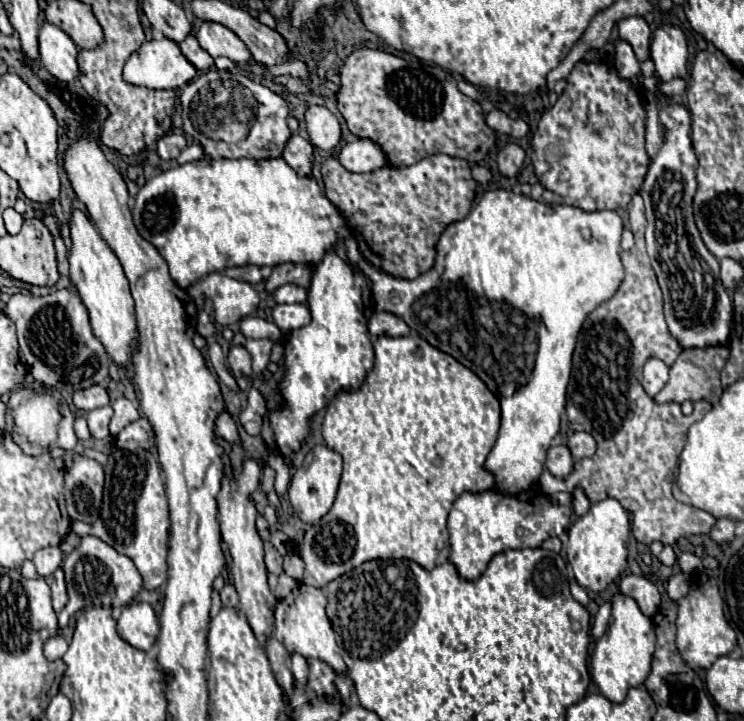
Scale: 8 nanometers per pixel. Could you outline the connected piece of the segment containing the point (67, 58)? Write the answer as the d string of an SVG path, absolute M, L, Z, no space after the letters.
M42 23L38 33L40 63L60 81L74 81L78 77L78 47L56 25Z

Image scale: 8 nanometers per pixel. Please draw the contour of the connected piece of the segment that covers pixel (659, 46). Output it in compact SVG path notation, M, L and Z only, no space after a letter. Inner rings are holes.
M670 23L658 25L652 37L650 51L652 51L650 55L656 65L656 75L660 77L660 81L686 77L688 43L680 27Z

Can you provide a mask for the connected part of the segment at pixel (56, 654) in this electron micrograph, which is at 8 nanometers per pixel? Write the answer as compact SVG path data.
M48 639L44 645L44 655L50 661L56 661L66 653L66 649L68 649L68 643L64 639Z

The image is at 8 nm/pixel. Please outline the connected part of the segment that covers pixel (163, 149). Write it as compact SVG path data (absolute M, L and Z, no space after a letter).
M168 133L158 139L158 155L162 159L176 161L182 149L186 149L186 139L180 133Z

